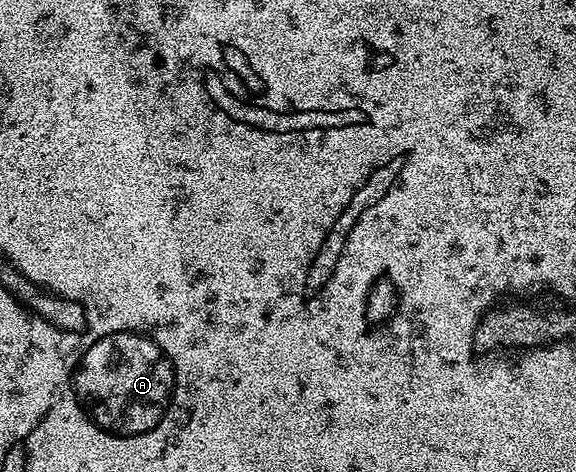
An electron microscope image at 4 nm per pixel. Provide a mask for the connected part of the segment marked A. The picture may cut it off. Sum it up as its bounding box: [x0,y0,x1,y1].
[73,331,173,435]

